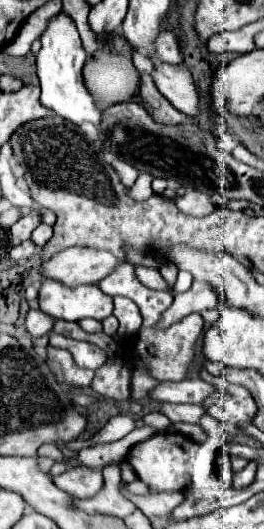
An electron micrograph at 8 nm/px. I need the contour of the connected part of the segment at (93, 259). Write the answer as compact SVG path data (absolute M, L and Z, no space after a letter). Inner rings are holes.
M67 248L41 264L41 276L65 286L97 284L117 266L113 254L85 248Z

